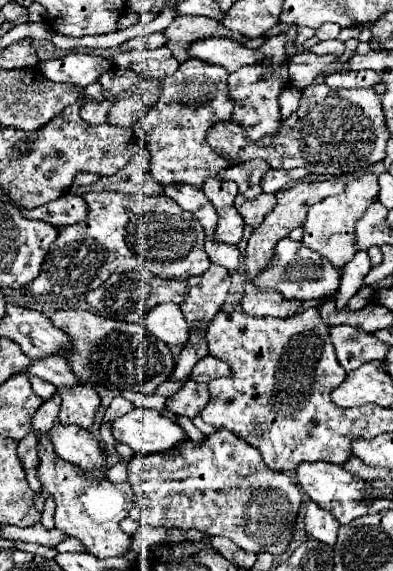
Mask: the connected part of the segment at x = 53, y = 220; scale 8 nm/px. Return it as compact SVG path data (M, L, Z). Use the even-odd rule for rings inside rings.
M63 194L63 196L59 196L55 202L43 204L43 206L39 206L39 208L33 208L33 210L21 208L21 206L17 206L17 208L21 210L21 214L23 214L25 218L29 218L29 220L41 220L41 222L47 222L47 224L53 224L53 226L67 226L67 224L77 224L77 222L85 220L85 214L87 214L87 210L85 210L85 200L83 200L81 196L73 196L73 194Z

